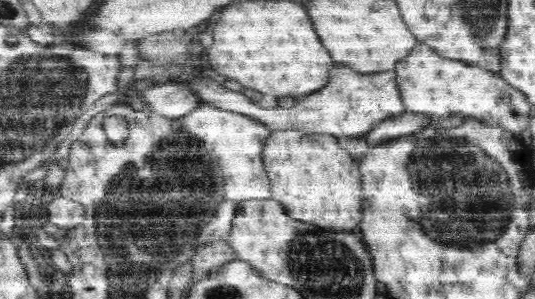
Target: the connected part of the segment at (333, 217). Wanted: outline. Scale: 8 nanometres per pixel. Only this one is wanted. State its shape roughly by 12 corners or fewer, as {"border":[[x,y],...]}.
{"border":[[337,136],[263,140],[272,198],[303,222],[351,230],[362,174]]}

